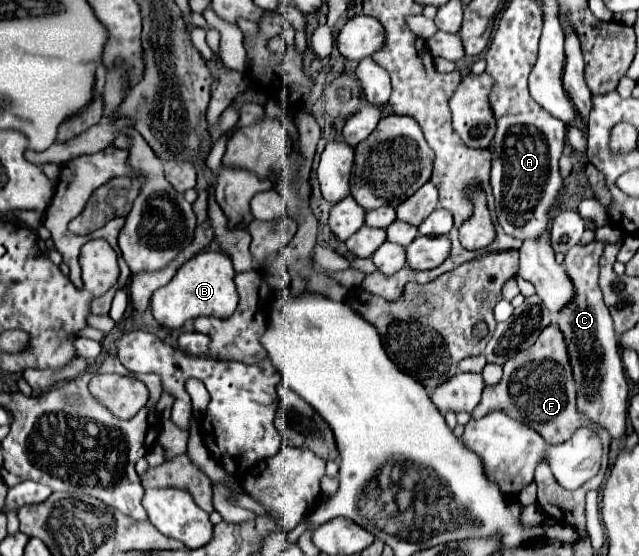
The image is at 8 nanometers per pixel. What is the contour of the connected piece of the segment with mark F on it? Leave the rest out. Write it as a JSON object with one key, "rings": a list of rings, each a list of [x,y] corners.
{"rings":[[[550,325],[542,329],[540,337],[532,347],[520,351],[516,357],[504,363],[504,375],[500,383],[484,387],[482,401],[472,411],[472,417],[480,419],[490,411],[500,409],[506,415],[524,421],[528,427],[540,433],[546,443],[558,445],[570,439],[576,429],[590,425],[590,421],[586,421],[584,415],[578,415],[574,407],[574,399],[576,399],[576,391],[574,391],[574,379],[570,375],[566,345],[558,327]]]}

